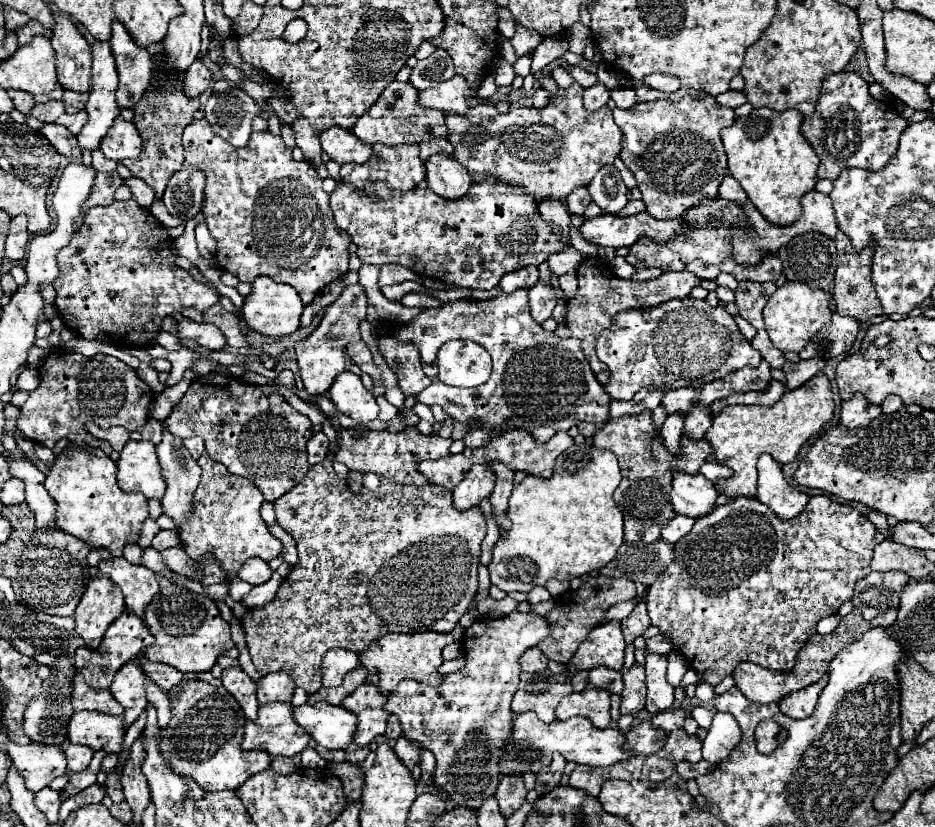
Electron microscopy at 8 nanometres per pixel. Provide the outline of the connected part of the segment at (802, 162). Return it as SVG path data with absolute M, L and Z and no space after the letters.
M755 108L749 116L737 118L733 126L723 128L721 140L729 160L729 174L741 184L749 202L775 226L795 224L801 216L803 192L817 184L819 156L801 134L803 116L797 110L777 112Z

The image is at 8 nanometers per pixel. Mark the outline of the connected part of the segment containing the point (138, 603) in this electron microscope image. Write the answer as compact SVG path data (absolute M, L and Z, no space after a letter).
M125 558L101 560L97 566L105 576L109 576L123 592L125 606L143 616L143 608L159 594L157 574L141 564L129 564Z

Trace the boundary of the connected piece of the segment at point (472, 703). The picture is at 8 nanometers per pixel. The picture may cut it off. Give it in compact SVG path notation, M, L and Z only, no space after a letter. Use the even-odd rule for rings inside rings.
M511 612L511 614L507 614L507 616L501 616L501 618L481 618L481 620L477 620L473 626L469 626L467 630L465 630L465 636L463 636L463 648L465 648L465 656L467 656L467 666L461 670L461 672L453 672L453 674L447 674L445 678L443 678L443 684L441 686L429 686L429 684L423 684L423 682L415 682L415 680L403 680L399 686L397 686L397 690L395 692L391 692L389 694L389 698L387 698L387 704L385 704L385 710L389 712L389 714L395 714L397 718L399 718L399 722L401 722L401 726L403 726L403 736L407 736L409 740L417 740L417 742L421 742L421 746L425 748L425 750L431 750L433 754L435 754L435 758L437 758L437 768L435 768L435 774L433 774L433 778L435 778L435 786L437 788L441 788L443 792L447 792L447 796L449 796L449 800L453 800L453 804L455 806L469 806L469 808L473 808L473 810L477 810L479 806L481 806L481 802L487 798L487 796L491 796L493 792L495 792L495 788L497 788L497 784L499 784L499 768L497 768L497 762L499 762L499 756L495 756L495 752L499 750L499 748L503 748L505 746L505 740L507 740L507 736L511 734L511 698L513 698L513 694L517 692L517 684L519 684L519 656L527 650L527 648L533 648L533 646L537 646L543 638L547 638L549 636L549 624L547 624L547 620L543 618L543 616L527 616L527 614L521 614L521 612Z

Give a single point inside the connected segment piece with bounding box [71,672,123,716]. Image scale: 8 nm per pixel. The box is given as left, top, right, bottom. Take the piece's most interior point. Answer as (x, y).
(82, 697)

